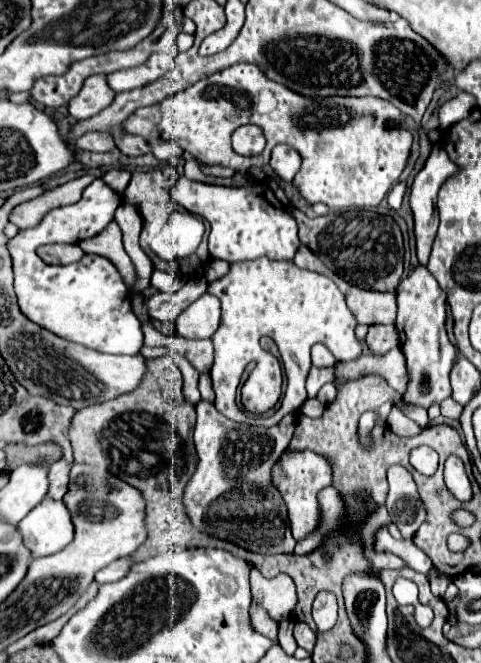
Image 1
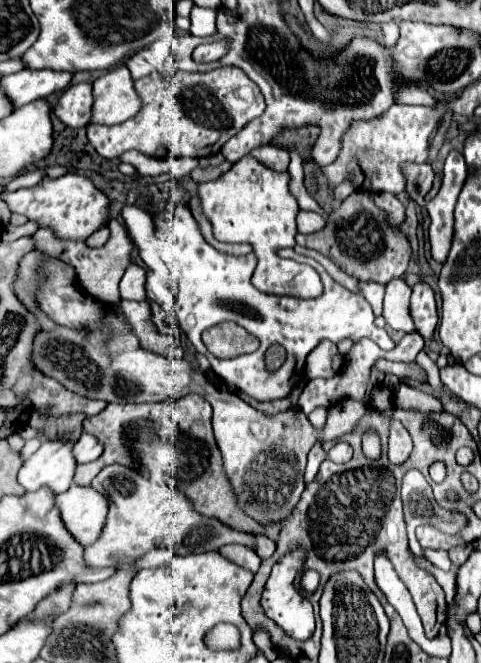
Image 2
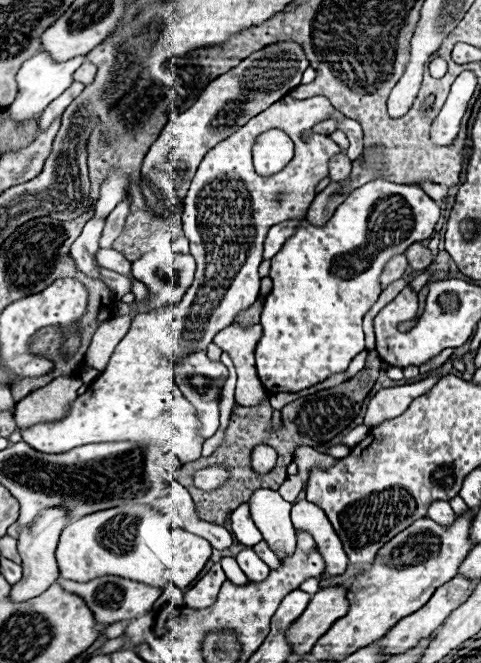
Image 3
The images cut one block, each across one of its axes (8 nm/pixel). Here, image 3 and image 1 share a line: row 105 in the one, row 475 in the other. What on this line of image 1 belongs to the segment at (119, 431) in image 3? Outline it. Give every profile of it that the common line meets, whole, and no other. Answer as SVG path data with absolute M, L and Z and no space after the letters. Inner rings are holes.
M306 450L306 452L292 452L292 454L284 452L282 458L276 462L276 466L272 468L272 480L274 480L274 486L282 492L284 500L286 500L288 516L290 516L290 524L292 524L292 536L296 540L304 538L318 526L320 508L318 508L316 494L324 486L332 484L332 470L326 466L328 466L328 462L322 456ZM320 466L324 466L324 468L320 468Z

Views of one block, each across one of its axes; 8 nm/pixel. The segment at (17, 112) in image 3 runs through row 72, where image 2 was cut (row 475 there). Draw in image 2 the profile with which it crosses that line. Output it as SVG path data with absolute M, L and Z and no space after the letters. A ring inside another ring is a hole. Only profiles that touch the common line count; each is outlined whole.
M46 440L42 446L22 464L18 472L18 484L26 492L48 488L52 494L66 492L74 482L76 460L72 456L72 442Z

